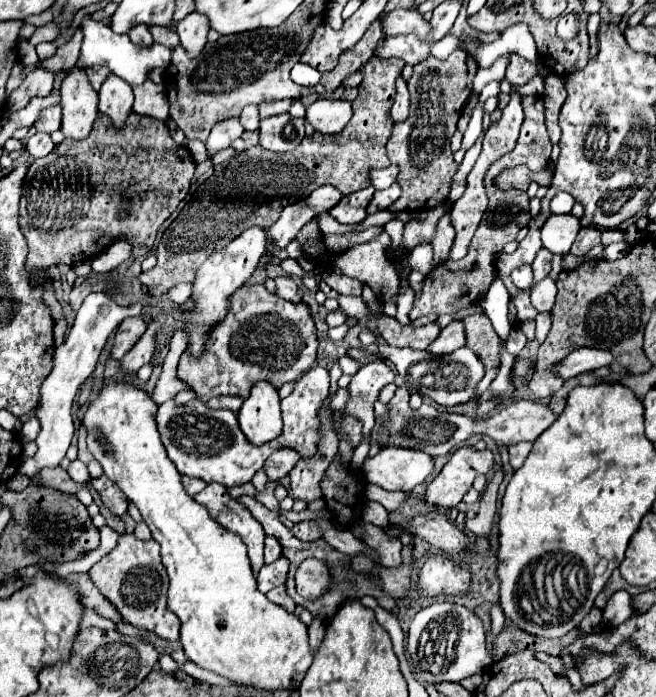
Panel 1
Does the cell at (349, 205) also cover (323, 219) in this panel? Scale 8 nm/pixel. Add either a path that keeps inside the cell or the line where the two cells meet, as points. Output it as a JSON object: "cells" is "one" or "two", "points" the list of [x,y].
{"cells":"two","points":[[329,212],[335,218],[335,221],[340,222],[340,224],[357,225]]}

